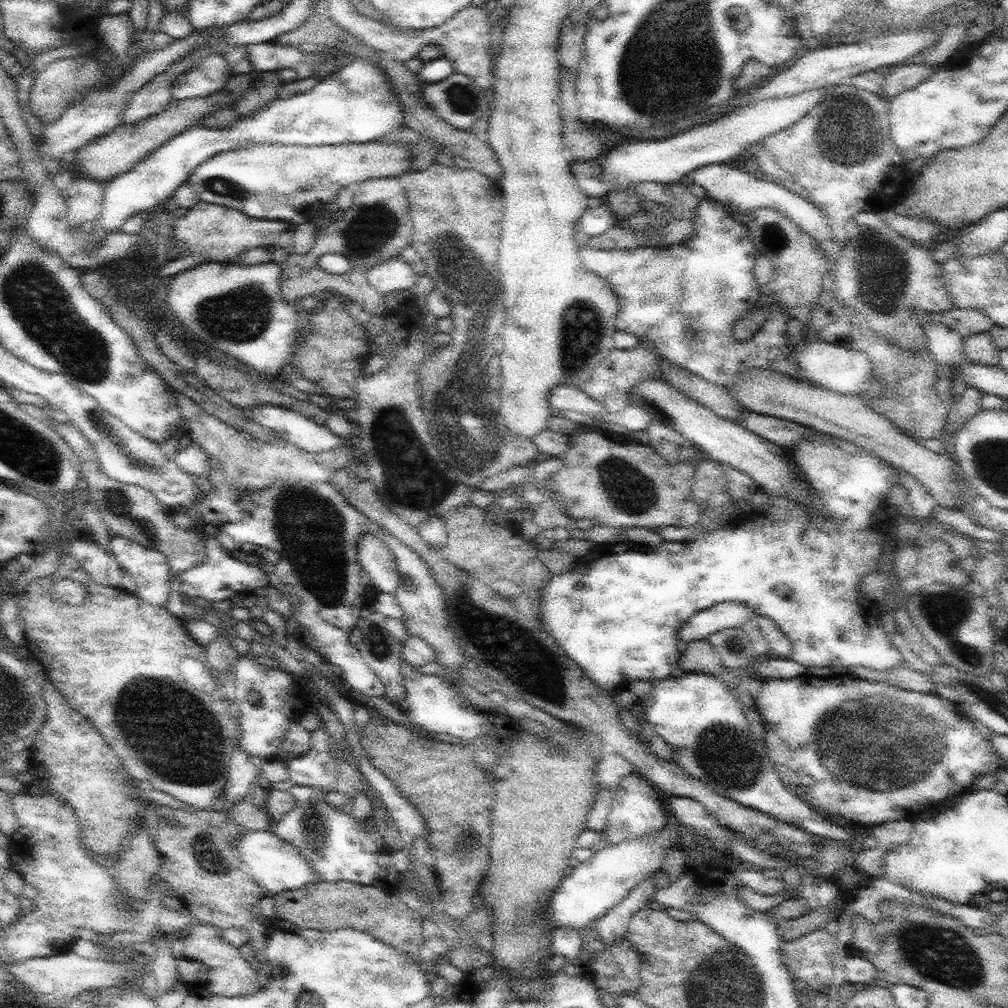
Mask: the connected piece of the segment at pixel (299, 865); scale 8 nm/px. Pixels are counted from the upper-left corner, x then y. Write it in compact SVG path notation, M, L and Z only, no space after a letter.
M245 830L245 833L231 846L239 853L244 867L251 873L253 879L262 887L266 895L275 895L282 891L302 888L308 883L320 881L315 876L315 870L296 848L287 840L280 840L274 830Z

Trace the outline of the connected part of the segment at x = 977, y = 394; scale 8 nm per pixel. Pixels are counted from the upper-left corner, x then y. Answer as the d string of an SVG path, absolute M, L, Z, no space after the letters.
M968 386L962 396L958 397L954 402L950 402L949 415L940 441L950 445L951 440L958 434L964 424L981 411L983 394L984 392L981 390Z

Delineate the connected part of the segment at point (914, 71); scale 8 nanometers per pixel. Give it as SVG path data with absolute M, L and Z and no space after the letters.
M914 61L900 64L885 78L882 94L886 96L886 100L892 100L902 92L914 89L924 80L932 77L936 69L937 66L918 64Z

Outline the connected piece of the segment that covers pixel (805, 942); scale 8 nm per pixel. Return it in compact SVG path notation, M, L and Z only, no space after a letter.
M819 928L800 936L794 941L786 941L782 946L786 966L792 976L804 980L815 994L827 993L833 982L834 952L836 950L836 935Z

